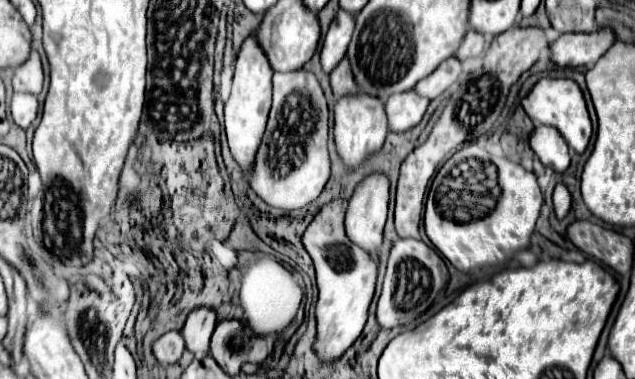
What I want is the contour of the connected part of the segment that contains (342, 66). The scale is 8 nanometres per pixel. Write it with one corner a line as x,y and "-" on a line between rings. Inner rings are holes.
344,56
344,60
338,62
338,66
334,66
334,72
330,72
330,84
332,84
336,98
340,98
344,94
358,92
354,76
350,72
350,62
346,60
346,56

